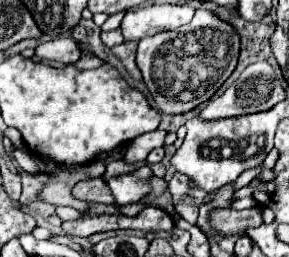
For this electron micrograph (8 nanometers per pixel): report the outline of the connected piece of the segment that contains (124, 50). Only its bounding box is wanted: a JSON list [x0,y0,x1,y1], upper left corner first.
[111,42,141,78]

